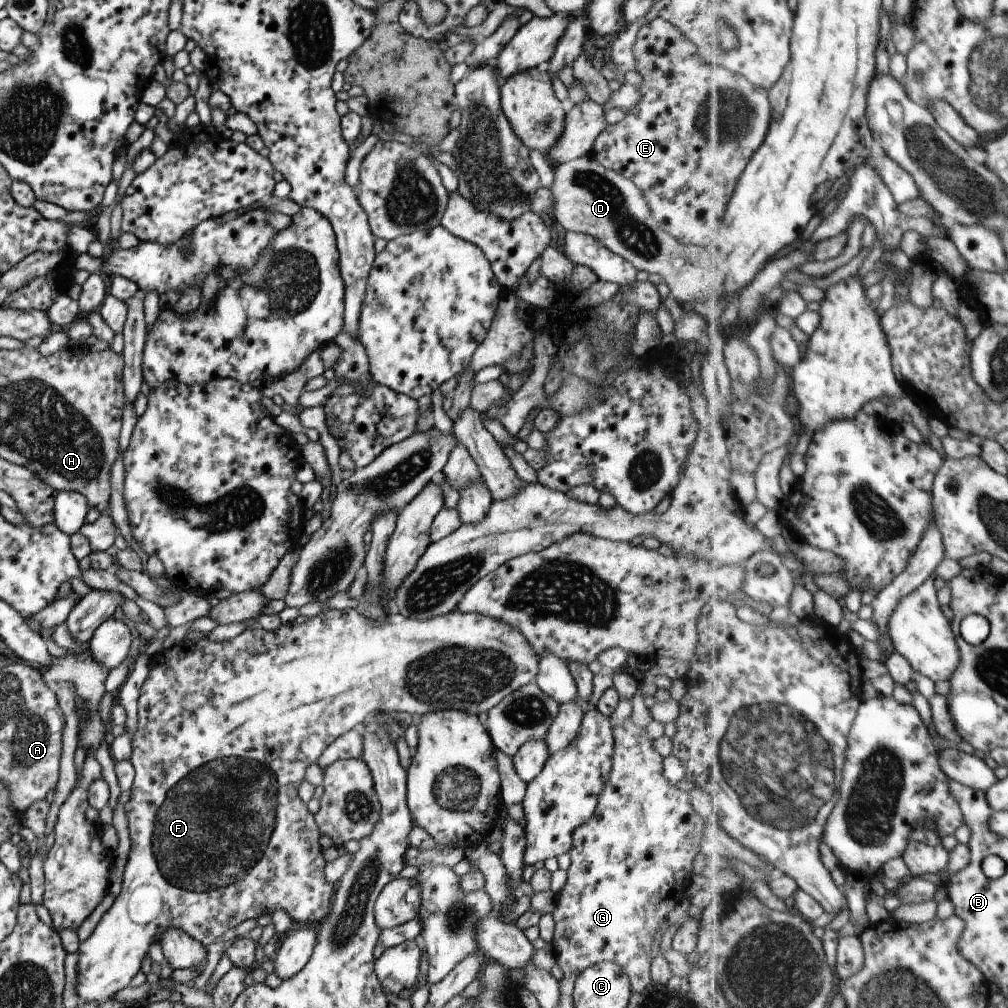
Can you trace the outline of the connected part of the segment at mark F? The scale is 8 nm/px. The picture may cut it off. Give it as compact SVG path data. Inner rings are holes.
M353 608L329 609L307 617L301 624L284 624L273 631L261 629L257 625L223 642L213 642L207 637L194 642L185 639L170 648L162 649L151 660L149 674L139 688L136 704L137 730L133 734L133 740L130 740L131 754L128 761L134 768L134 779L129 790L129 799L123 805L129 834L127 864L123 870L117 896L89 937L78 943L75 990L79 1003L101 1004L107 998L111 998L117 990L126 987L129 980L141 968L141 960L147 955L147 947L159 944L159 936L169 928L177 928L179 932L207 946L219 940L225 930L237 926L247 918L256 919L263 914L271 916L280 909L287 912L293 927L317 927L318 922L329 914L335 886L329 884L323 874L326 863L321 856L319 828L306 803L301 802L298 797L298 788L304 781L303 774L307 766L316 762L317 757L335 738L344 732L358 729L367 714L375 714L376 711L409 712L413 716L414 724L423 714L437 710L459 710L481 718L481 714L485 712L487 714L490 708L501 702L505 696L509 696L511 692L529 683L535 683L539 664L539 658L531 652L525 638L515 628L489 616L451 612L429 620L404 618L397 624L375 624L373 620L358 614Z

